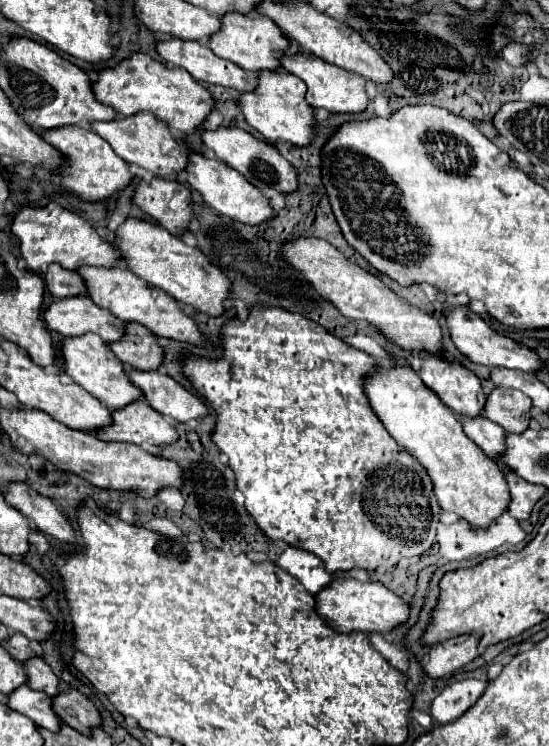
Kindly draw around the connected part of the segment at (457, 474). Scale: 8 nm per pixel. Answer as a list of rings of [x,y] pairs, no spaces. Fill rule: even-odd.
[[[395,366],[391,370],[379,368],[365,380],[367,398],[397,444],[407,448],[417,462],[431,474],[439,506],[455,512],[471,526],[485,530],[509,506],[507,480],[499,466],[491,462],[463,432],[457,416],[423,386],[423,380],[411,366]]]

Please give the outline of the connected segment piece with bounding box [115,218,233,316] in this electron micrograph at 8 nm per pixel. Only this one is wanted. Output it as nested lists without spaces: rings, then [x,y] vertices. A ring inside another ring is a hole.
[[[127,218],[119,226],[115,246],[123,254],[125,266],[139,278],[147,280],[151,286],[169,292],[179,302],[193,306],[207,316],[221,316],[225,312],[225,300],[229,298],[233,284],[217,266],[205,258],[199,248],[191,248],[161,226],[137,218]]]

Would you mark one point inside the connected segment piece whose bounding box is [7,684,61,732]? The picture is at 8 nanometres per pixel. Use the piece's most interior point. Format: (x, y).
(30, 703)

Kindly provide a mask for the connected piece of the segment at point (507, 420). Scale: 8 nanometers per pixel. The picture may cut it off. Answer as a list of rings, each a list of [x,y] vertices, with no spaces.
[[[495,388],[483,408],[483,416],[499,424],[505,432],[521,434],[529,428],[531,398],[509,388]]]

